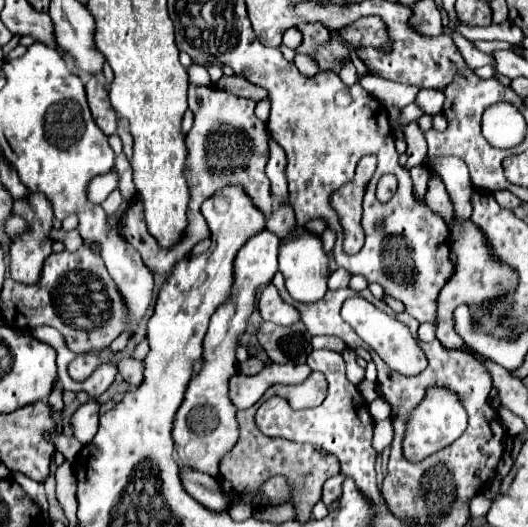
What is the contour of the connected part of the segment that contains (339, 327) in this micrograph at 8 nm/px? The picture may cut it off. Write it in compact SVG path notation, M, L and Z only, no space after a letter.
M279 272L275 274L273 278L273 286L279 290L281 298L295 306L301 314L301 320L303 324L307 326L307 332L311 336L317 336L317 334L331 334L331 336L339 336L349 348L365 348L363 340L353 332L353 328L343 322L343 318L339 316L339 310L341 310L341 304L355 296L353 290L349 288L341 288L341 290L329 290L319 302L313 302L313 304L303 304L303 302L295 302L287 290L285 290L285 279Z

